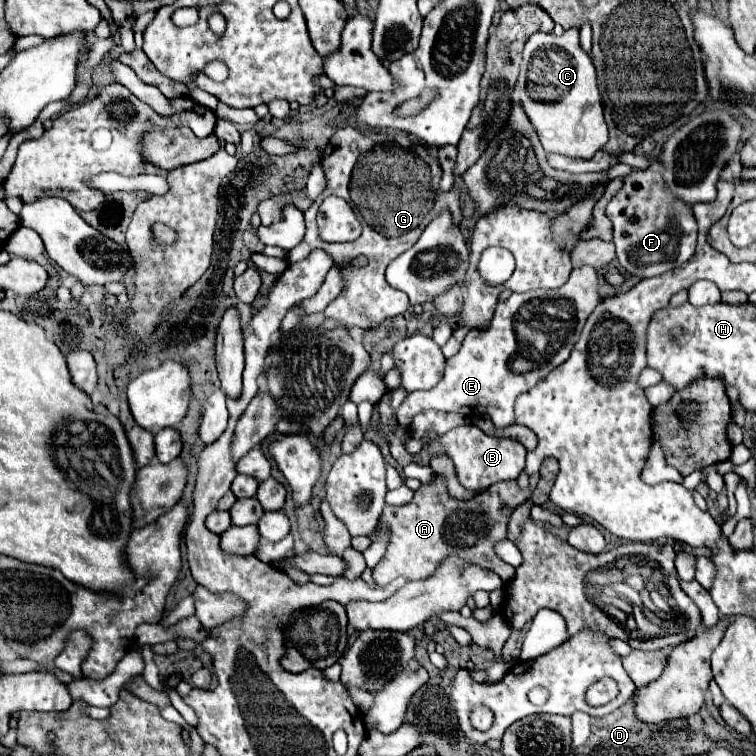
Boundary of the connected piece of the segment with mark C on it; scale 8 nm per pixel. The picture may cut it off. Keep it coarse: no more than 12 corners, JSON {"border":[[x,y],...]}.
{"border":[[580,29],[534,33],[514,93],[546,153],[606,145]]}

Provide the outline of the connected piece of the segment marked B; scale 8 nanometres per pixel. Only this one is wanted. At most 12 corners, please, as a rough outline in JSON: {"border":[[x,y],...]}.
{"border":[[468,425],[412,455],[446,455],[462,487],[484,491],[518,479],[526,447]]}

